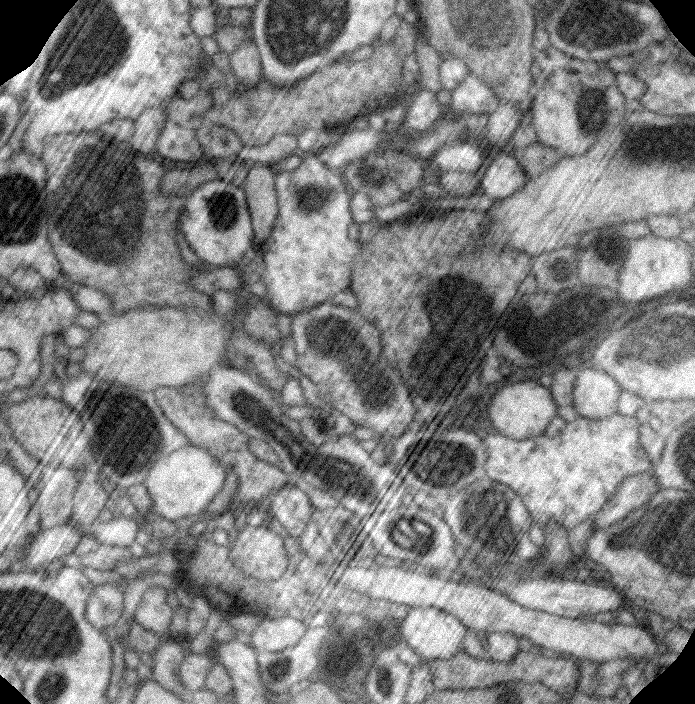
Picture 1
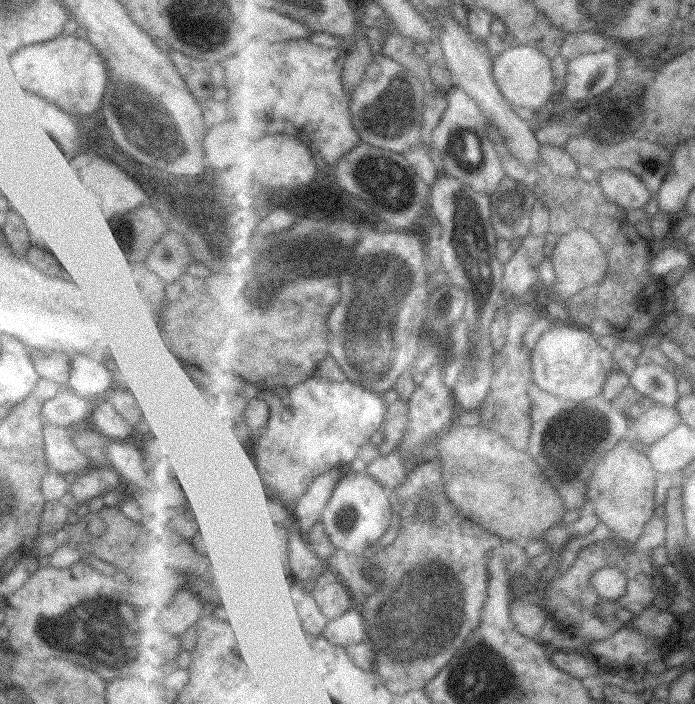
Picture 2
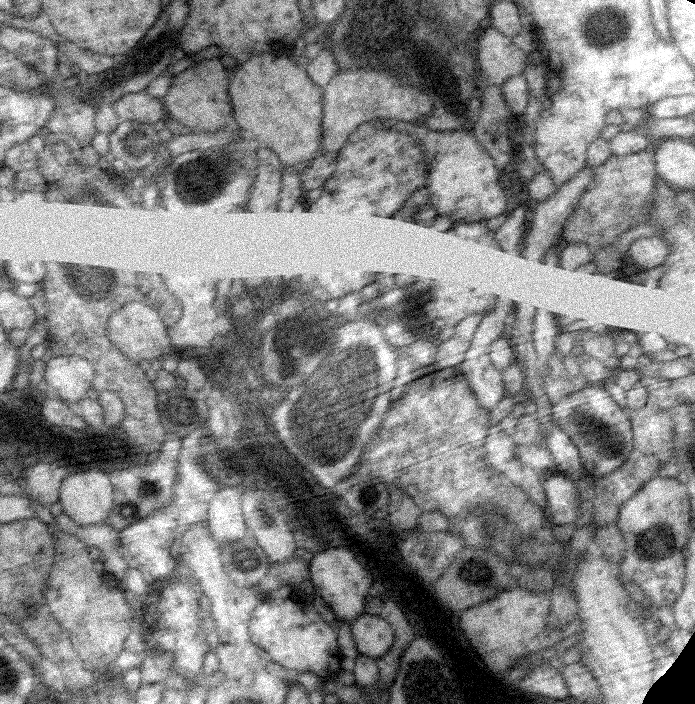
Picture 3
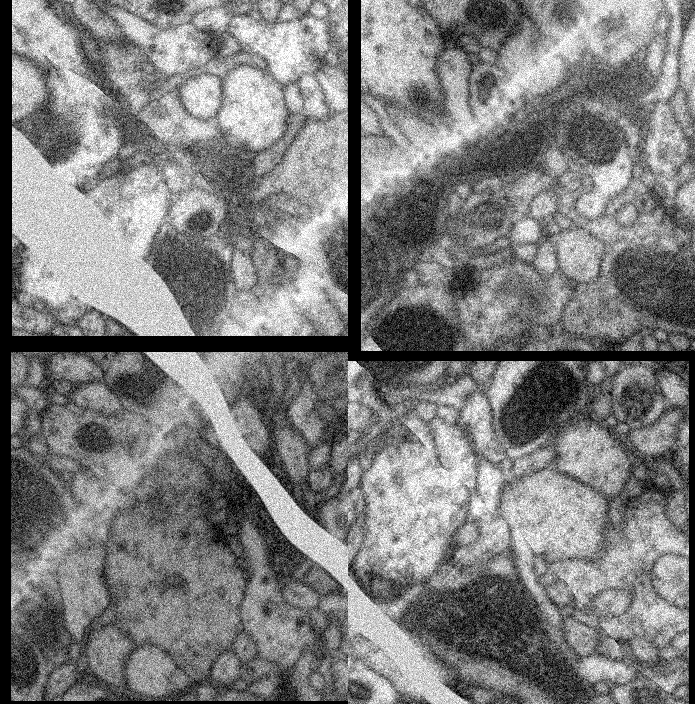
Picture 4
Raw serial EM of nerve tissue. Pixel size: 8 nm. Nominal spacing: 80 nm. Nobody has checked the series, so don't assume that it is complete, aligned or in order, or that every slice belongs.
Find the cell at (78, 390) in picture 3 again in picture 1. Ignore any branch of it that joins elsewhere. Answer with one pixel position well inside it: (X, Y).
(269, 635)

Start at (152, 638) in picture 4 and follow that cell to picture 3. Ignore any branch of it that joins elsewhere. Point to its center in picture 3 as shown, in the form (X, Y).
(618, 196)

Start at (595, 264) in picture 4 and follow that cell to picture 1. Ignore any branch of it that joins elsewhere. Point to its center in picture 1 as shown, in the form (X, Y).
(259, 552)

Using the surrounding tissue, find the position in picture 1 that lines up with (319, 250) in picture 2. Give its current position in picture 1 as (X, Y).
(438, 373)

